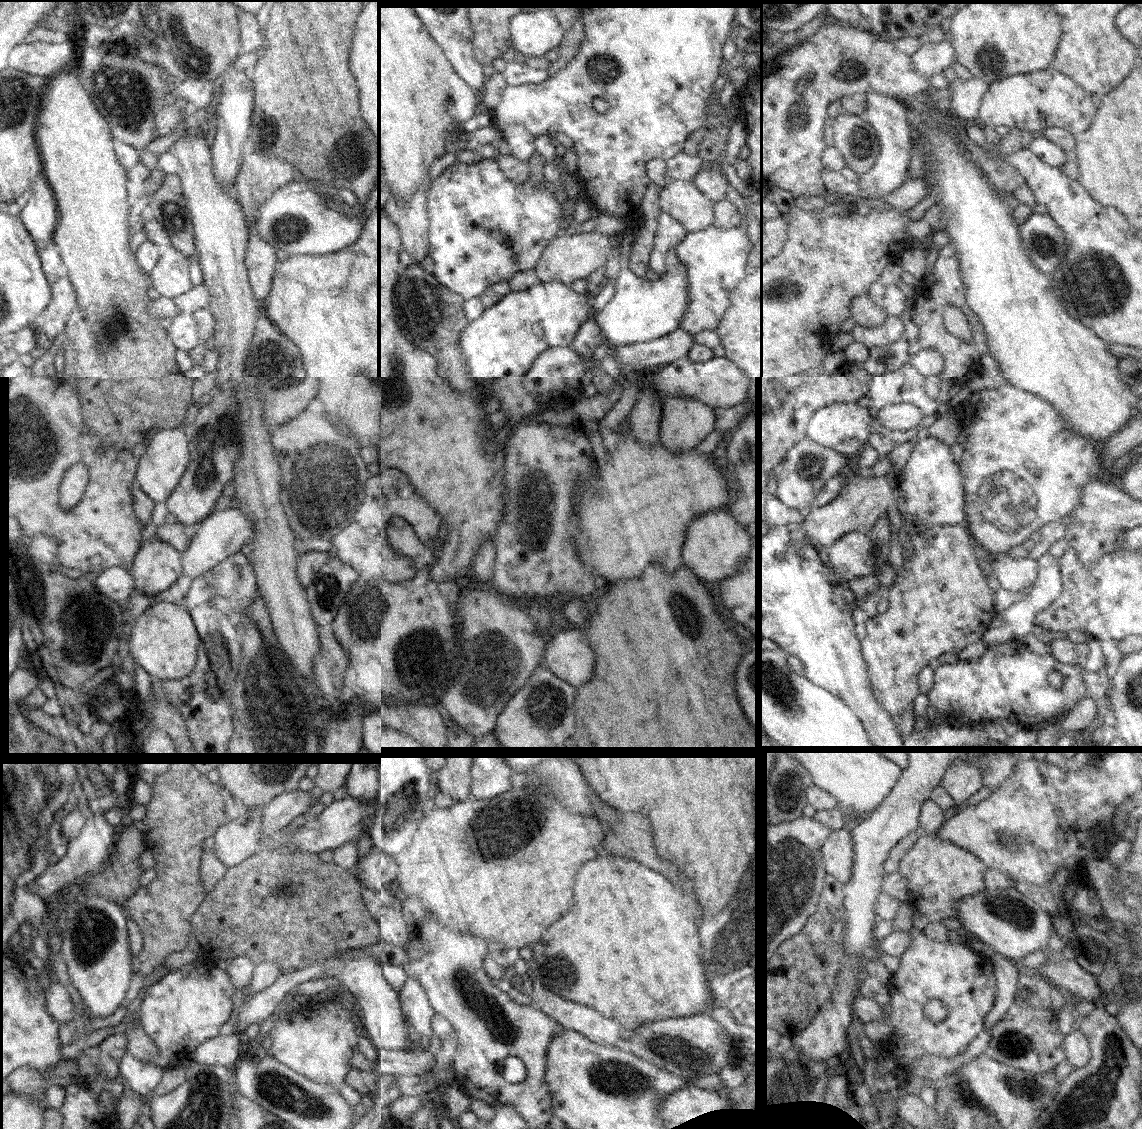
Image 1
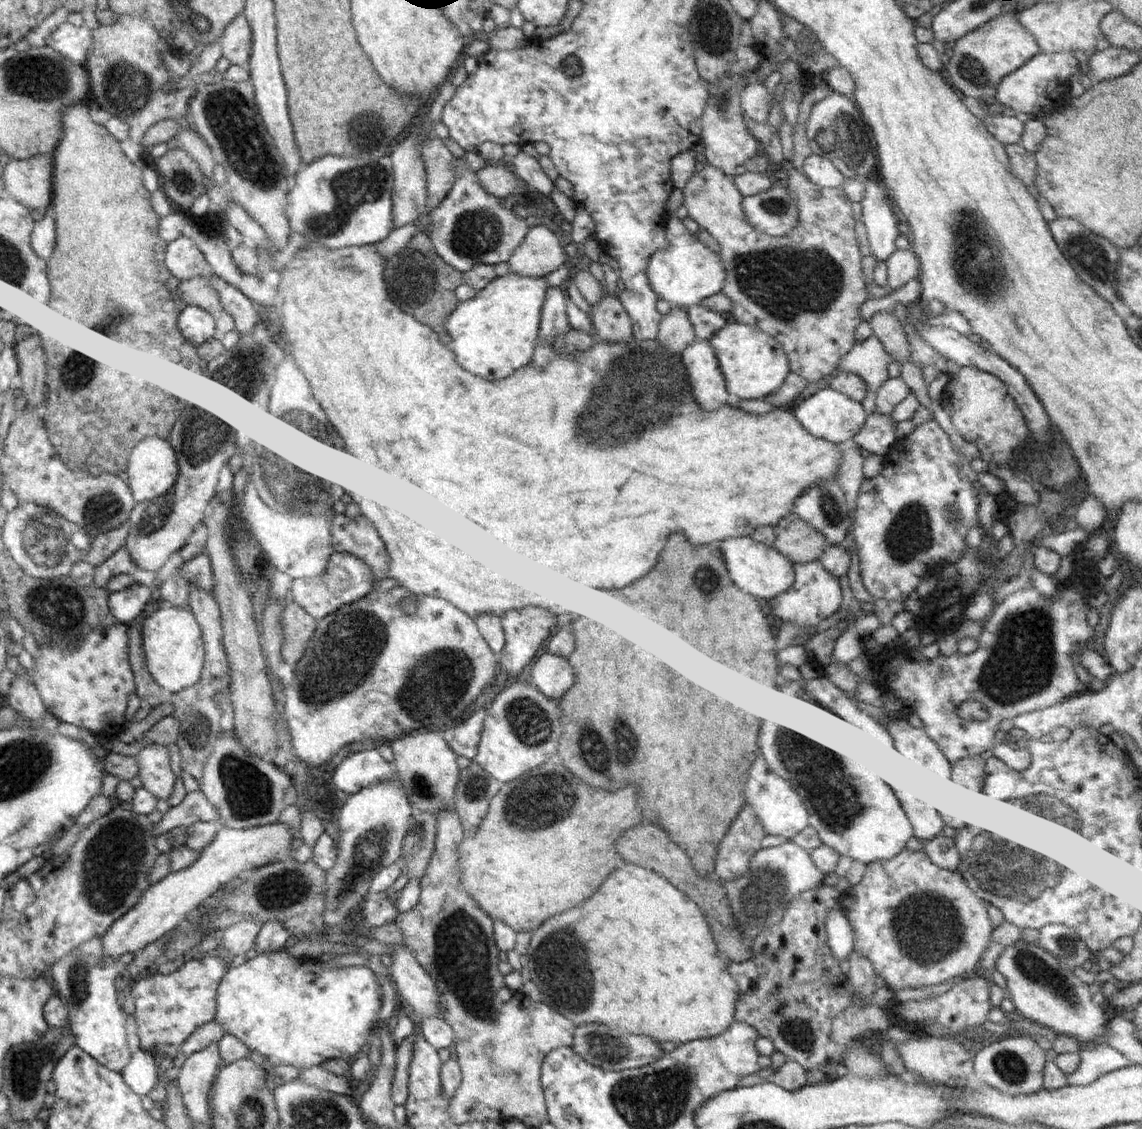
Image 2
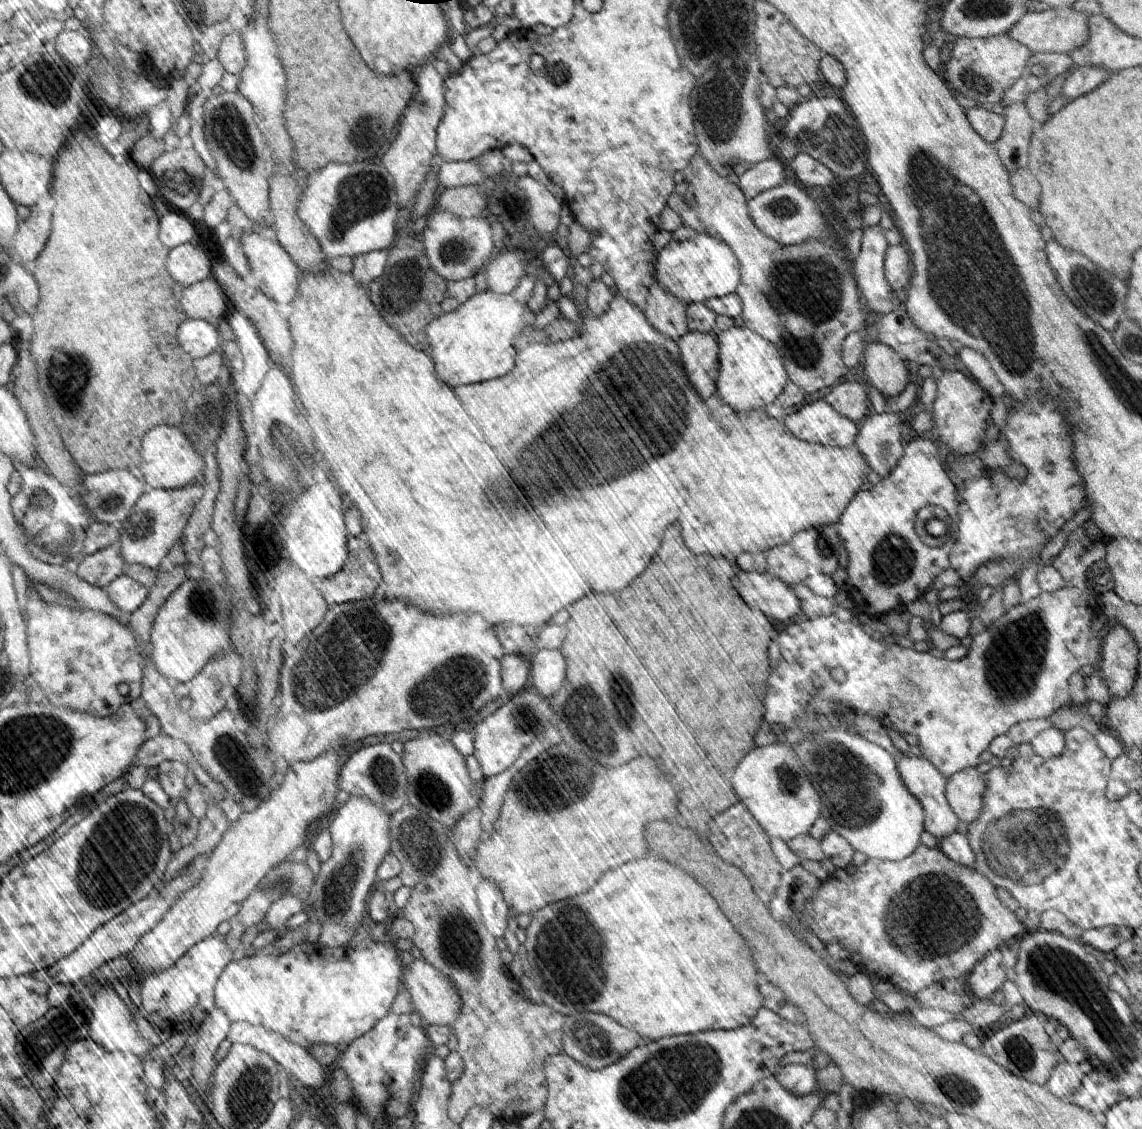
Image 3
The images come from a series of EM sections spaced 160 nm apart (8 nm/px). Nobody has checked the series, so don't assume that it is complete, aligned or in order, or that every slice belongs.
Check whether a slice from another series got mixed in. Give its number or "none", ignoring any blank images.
none

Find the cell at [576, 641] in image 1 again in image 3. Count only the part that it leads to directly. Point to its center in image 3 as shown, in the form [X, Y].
[548, 668]

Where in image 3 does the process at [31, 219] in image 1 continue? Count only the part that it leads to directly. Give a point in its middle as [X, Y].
[26, 176]

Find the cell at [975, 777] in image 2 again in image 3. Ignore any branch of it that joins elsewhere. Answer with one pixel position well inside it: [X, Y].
[966, 788]

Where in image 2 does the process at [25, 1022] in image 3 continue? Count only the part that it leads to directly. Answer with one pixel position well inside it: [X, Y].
[6, 1010]

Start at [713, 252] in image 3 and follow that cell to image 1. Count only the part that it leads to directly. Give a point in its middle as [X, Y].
[641, 312]

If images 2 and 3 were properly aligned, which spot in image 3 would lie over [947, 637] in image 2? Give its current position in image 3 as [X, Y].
[940, 651]

